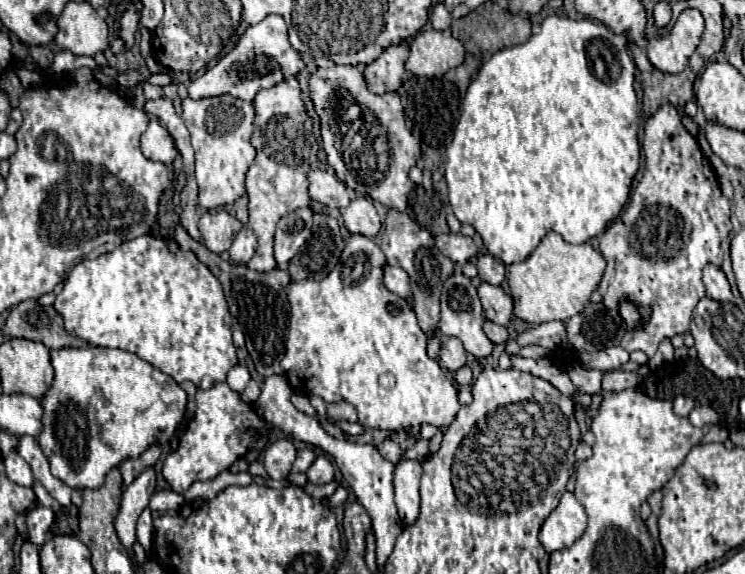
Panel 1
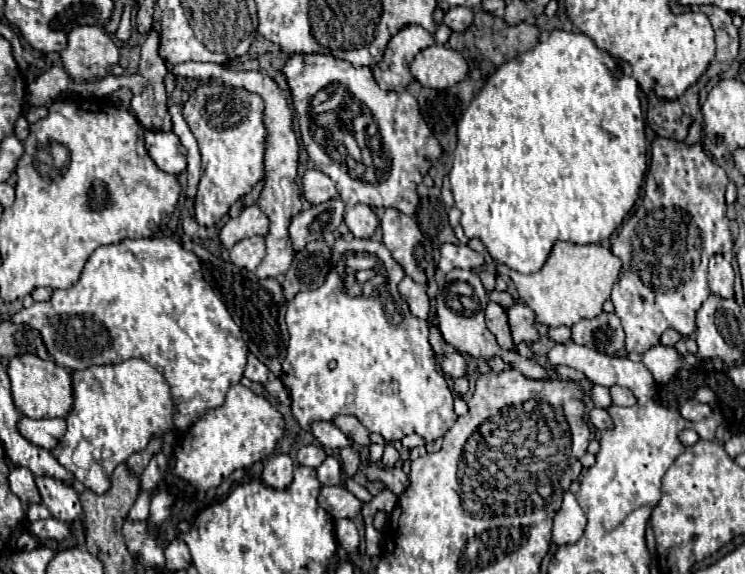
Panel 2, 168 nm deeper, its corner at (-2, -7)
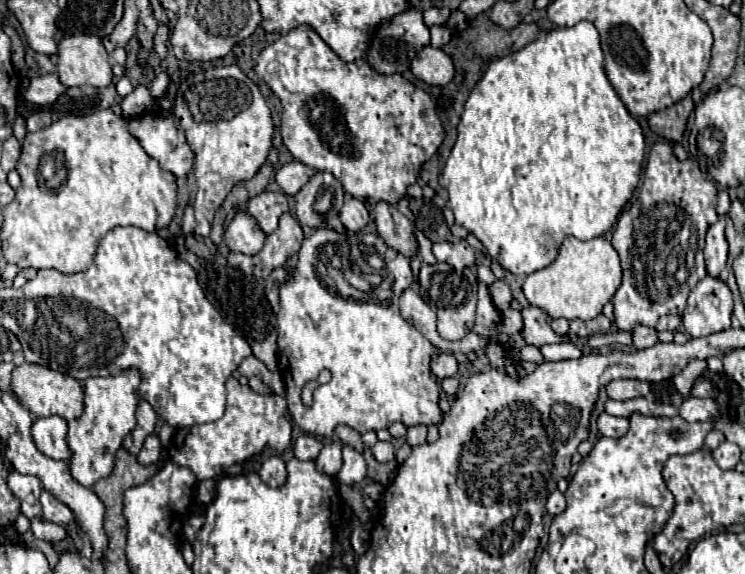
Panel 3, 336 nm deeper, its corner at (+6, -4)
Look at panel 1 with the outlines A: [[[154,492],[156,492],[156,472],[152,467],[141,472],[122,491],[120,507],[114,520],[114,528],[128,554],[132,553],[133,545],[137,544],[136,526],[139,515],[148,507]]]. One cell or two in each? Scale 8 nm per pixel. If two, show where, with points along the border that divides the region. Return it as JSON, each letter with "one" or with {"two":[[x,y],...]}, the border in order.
{"A":"one"}

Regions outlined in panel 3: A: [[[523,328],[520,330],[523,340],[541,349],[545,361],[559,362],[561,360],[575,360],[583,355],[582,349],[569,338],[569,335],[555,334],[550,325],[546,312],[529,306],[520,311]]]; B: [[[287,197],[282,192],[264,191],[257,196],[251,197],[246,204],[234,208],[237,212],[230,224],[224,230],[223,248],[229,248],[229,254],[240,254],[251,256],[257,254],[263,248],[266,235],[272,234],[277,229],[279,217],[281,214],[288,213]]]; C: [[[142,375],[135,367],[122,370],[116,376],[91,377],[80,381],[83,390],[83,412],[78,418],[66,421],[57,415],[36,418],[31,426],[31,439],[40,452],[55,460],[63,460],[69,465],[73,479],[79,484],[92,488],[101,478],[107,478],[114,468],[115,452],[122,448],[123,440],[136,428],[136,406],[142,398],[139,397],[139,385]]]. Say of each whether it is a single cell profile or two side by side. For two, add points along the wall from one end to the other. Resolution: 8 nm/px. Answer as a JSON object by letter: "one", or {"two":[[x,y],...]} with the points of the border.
{"A":{"two":[[569,339],[545,343],[541,348]]},"B":{"two":[[237,212],[239,210],[247,212],[266,234]]},"C":{"two":[[68,421],[65,440],[70,453],[67,460]]}}

